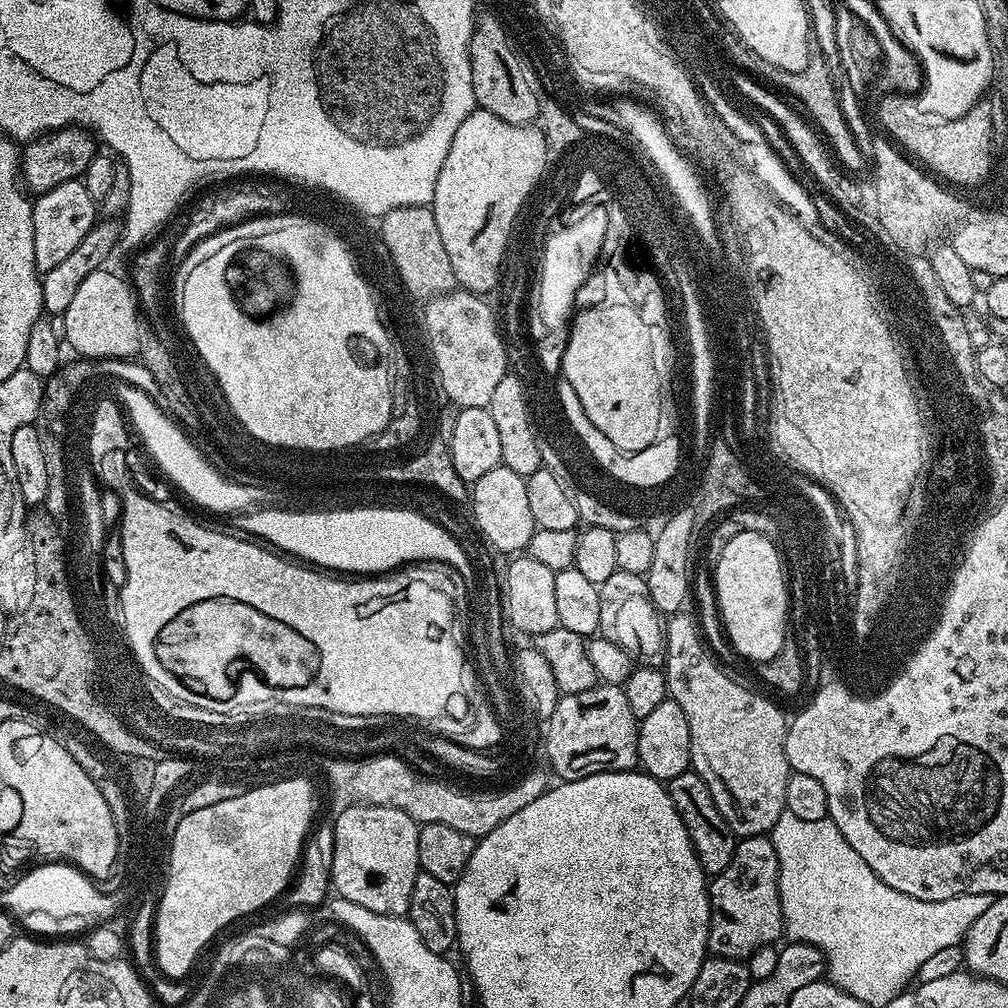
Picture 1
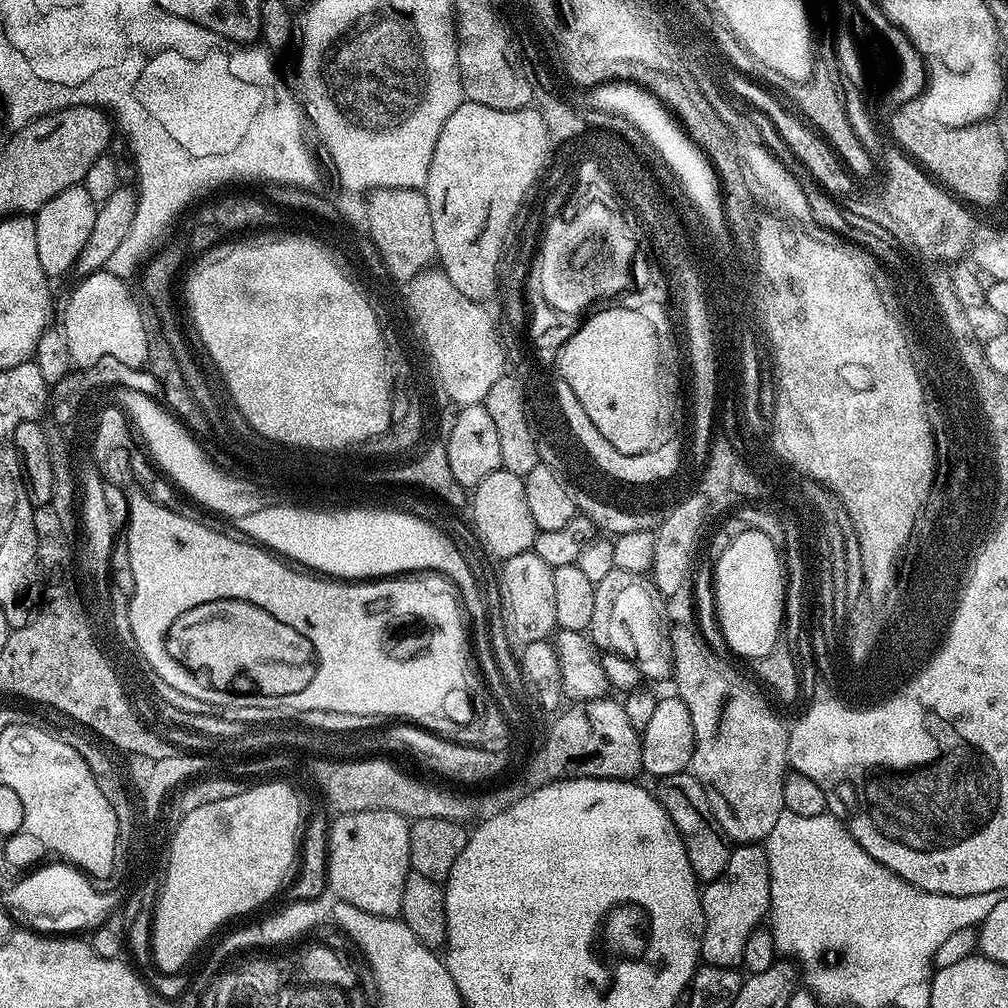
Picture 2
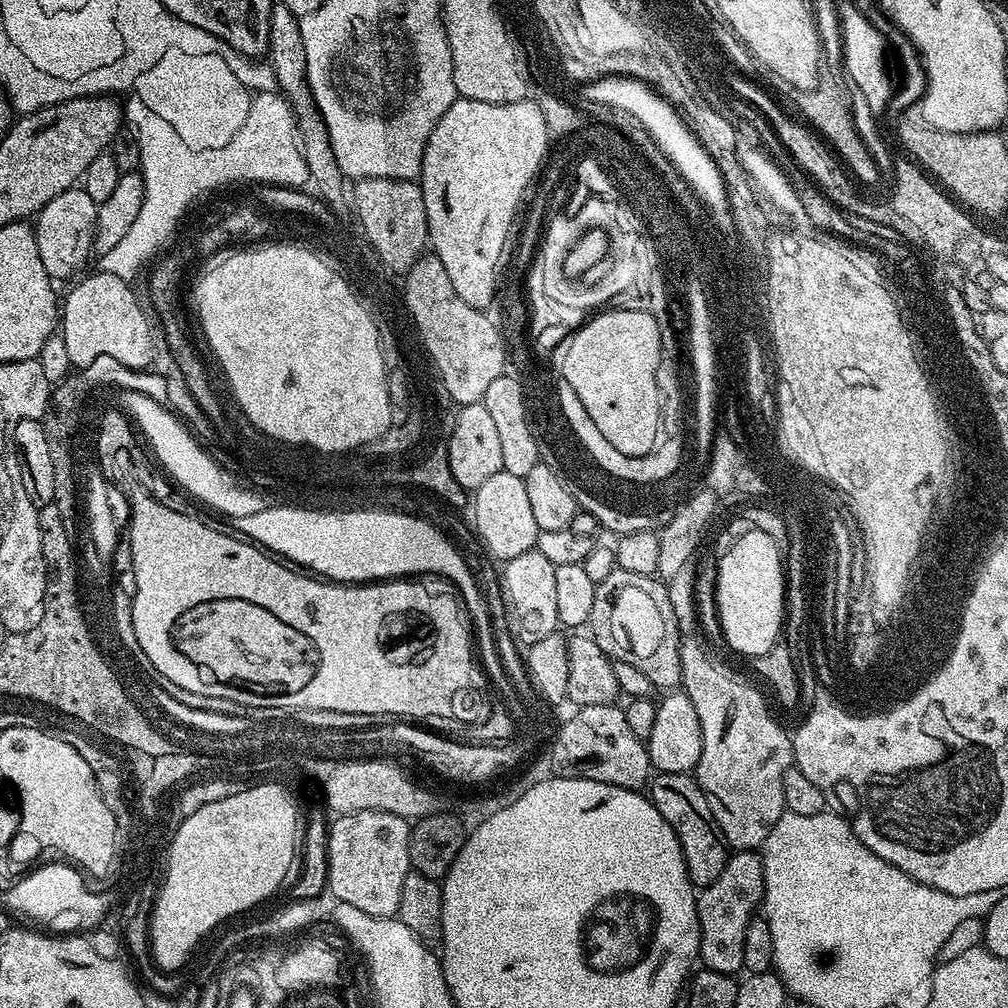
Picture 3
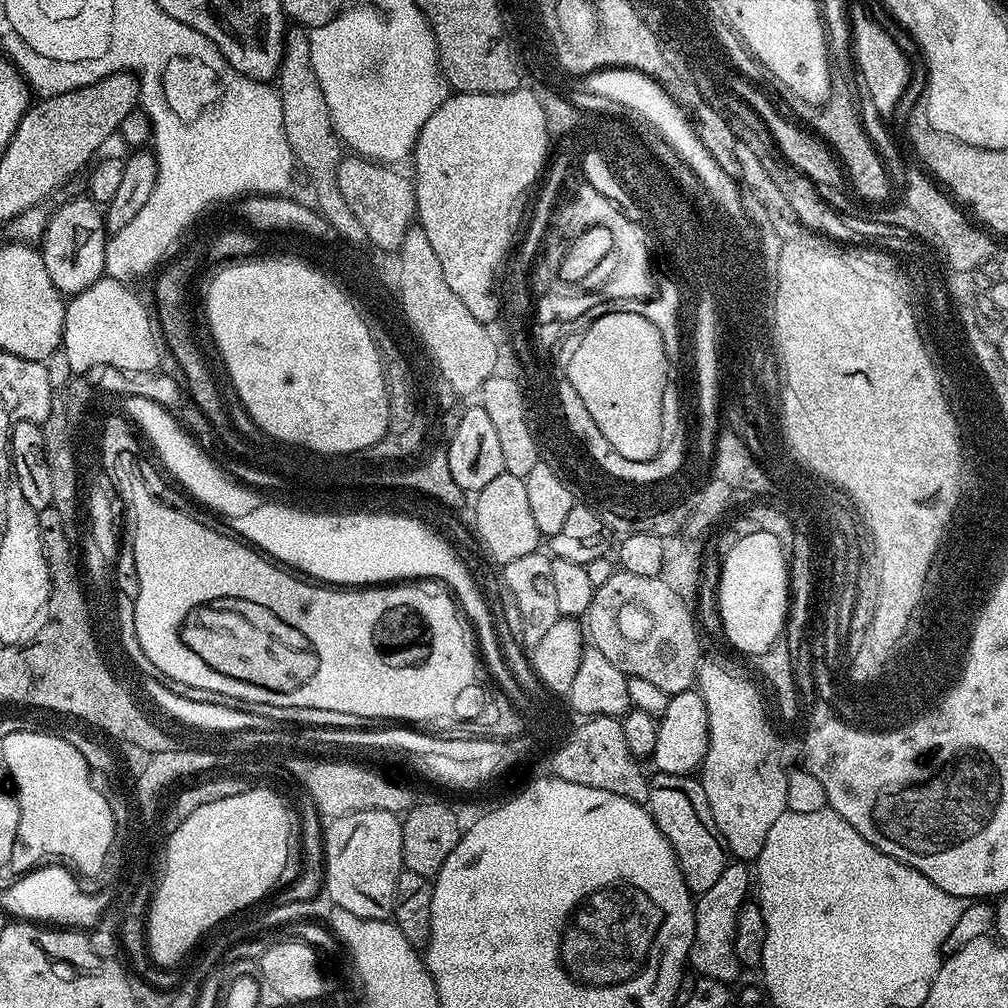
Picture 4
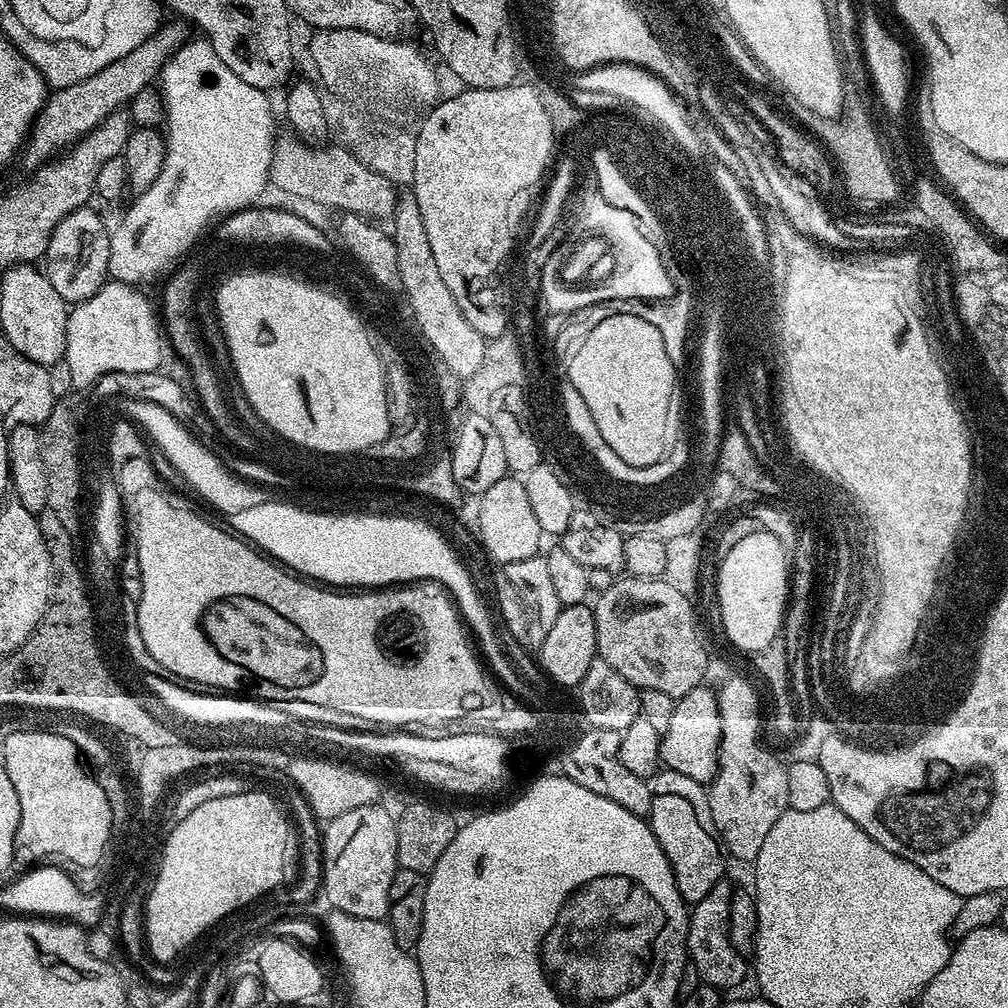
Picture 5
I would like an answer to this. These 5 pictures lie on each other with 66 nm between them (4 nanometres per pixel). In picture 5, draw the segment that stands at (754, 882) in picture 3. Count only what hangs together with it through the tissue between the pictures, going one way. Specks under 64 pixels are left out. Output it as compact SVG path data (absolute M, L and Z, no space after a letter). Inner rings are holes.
M727 879L719 880L714 886L714 890L710 890L710 894L706 894L706 898L702 898L699 902L691 905L690 915L688 918L688 959L694 965L698 966L698 977L703 983L714 986L721 990L727 988L736 988L744 980L744 975L749 975L750 968L746 965L745 957L738 954L738 950L734 946L734 942L730 942L730 898L734 891L733 885L728 885Z

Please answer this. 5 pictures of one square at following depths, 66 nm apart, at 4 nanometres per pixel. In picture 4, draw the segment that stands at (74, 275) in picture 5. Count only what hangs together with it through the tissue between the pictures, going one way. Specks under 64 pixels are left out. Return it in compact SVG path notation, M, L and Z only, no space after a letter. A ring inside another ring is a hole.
M90 198L68 200L57 212L53 211L48 218L48 225L38 244L40 256L46 262L50 273L50 282L62 294L75 294L86 290L105 275L104 246L106 229L101 205Z

